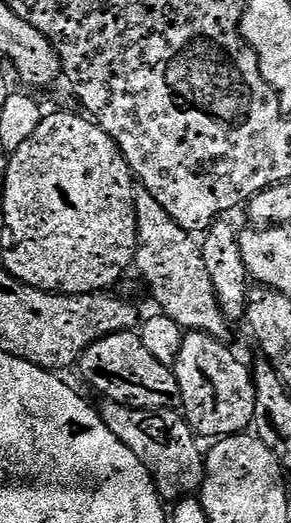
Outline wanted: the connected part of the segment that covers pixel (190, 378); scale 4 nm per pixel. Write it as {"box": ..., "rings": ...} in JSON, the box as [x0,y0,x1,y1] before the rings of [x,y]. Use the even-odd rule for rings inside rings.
{"box":[175,331,255,438],"rings":[[[186,331],[185,337],[183,338],[183,350],[179,350],[179,358],[175,365],[175,371],[177,374],[177,381],[179,382],[179,390],[181,391],[180,407],[183,409],[183,415],[186,422],[191,425],[198,437],[205,438],[205,436],[213,436],[212,438],[224,438],[227,436],[235,436],[244,433],[246,429],[252,425],[253,415],[255,414],[255,386],[253,385],[252,371],[247,367],[247,364],[245,368],[244,362],[225,345],[225,342],[218,339],[218,337],[209,336],[206,332]]]}

